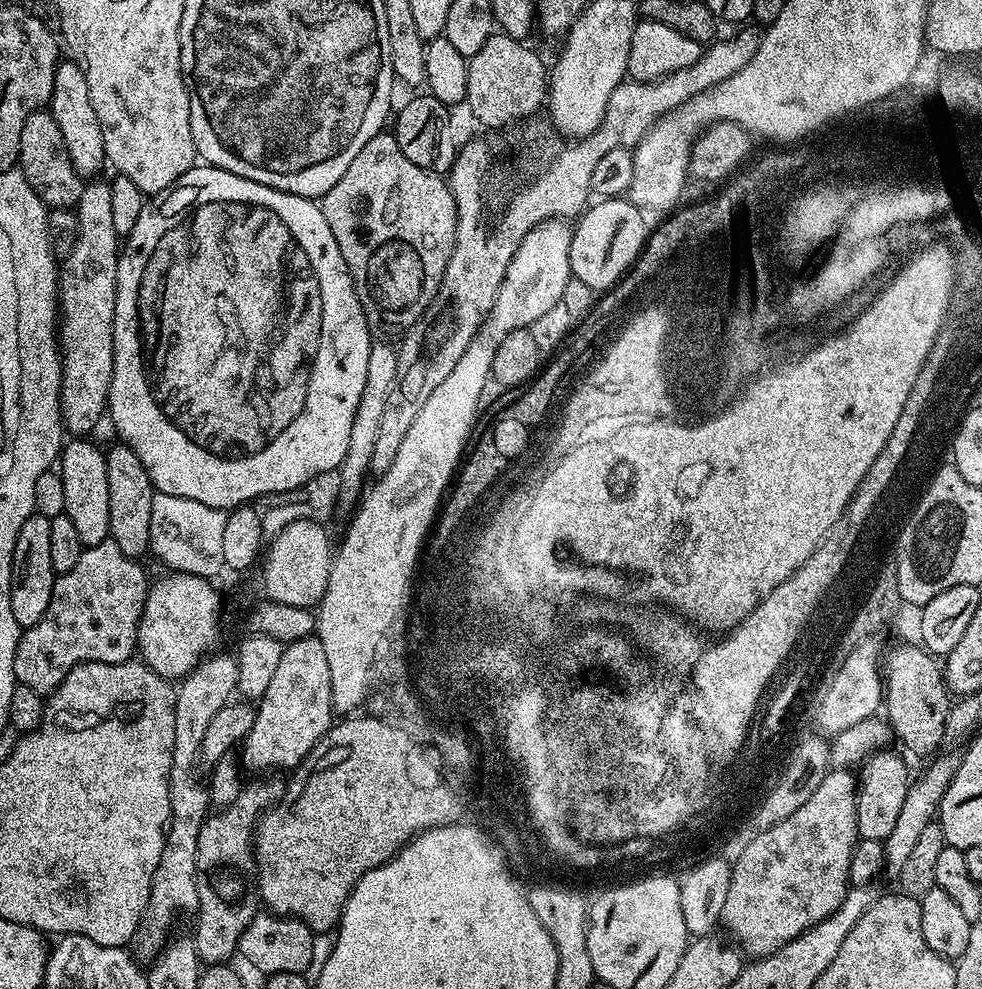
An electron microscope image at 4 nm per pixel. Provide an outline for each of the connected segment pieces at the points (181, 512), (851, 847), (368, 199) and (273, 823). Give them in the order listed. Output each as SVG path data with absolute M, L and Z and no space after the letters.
M156 492L150 502L150 542L148 543L151 555L156 555L162 563L165 564L165 569L172 572L185 572L186 574L194 574L195 576L202 576L205 578L216 578L219 572L225 571L224 559L222 558L222 530L226 526L226 518L228 512L222 508L215 508L214 506L202 506L202 502L194 502L194 498L178 498L174 494L166 494L165 492Z
M838 768L830 770L822 779L822 784L817 787L814 794L798 810L794 811L785 821L778 822L777 825L771 825L769 828L757 831L757 836L745 846L740 852L740 857L734 860L732 864L732 877L730 878L730 890L726 894L726 906L722 906L722 928L725 928L738 945L739 951L748 958L763 958L774 954L782 946L786 946L794 938L798 938L808 928L812 928L815 924L821 924L826 918L830 918L830 914L834 914L834 910L838 910L838 906L842 906L842 902L848 897L850 881L850 858L854 854L858 837L856 834L856 789L858 780L855 775L847 768Z
M381 130L377 136L370 138L370 142L366 142L366 146L362 146L362 150L358 150L358 155L354 158L354 162L350 162L346 174L342 174L342 178L338 178L338 182L334 182L332 189L323 196L322 207L326 222L330 226L330 234L334 234L334 238L338 242L338 250L342 250L342 258L352 276L356 296L366 314L368 331L376 338L380 338L380 336L403 337L404 333L412 328L414 322L418 322L424 311L432 305L432 299L435 298L436 291L440 289L440 283L444 277L446 262L450 262L450 254L454 251L456 203L454 202L454 194L448 189L447 179L441 173L431 172L422 166L414 166L414 162L410 162L410 158L406 158L406 154L402 154L395 135L391 131Z
M361 714L357 720L344 718L341 722L333 723L326 735L315 744L310 754L291 773L292 781L287 781L284 796L277 800L267 812L261 815L254 828L254 855L256 857L255 887L258 889L259 899L267 911L278 916L293 916L300 920L313 933L332 932L340 923L340 915L352 888L367 872L382 866L387 860L392 860L398 852L398 845L403 841L406 844L412 839L415 828L428 824L428 816L424 816L424 808L428 808L428 800L436 804L436 796L440 796L440 788L436 788L436 751L431 743L421 742L406 730L388 724L367 714Z

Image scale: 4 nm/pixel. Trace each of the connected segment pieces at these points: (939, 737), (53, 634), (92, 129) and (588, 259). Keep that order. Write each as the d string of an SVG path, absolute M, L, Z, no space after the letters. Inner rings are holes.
M896 644L889 652L887 649L883 657L882 668L886 675L883 677L882 708L884 712L888 711L886 720L892 727L893 737L904 743L903 751L913 752L916 756L931 757L937 751L935 748L946 740L944 727L948 721L950 700L947 700L947 695L932 696L932 688L945 687L937 657L913 644Z
M111 538L98 542L98 546L93 548L85 548L71 570L57 575L54 594L50 594L50 606L46 606L46 614L42 614L42 618L34 626L23 629L18 650L14 654L16 683L30 686L30 690L47 697L56 691L56 687L74 666L86 662L117 664L133 659L137 651L136 635L149 587L150 579L148 580L140 562L122 554L122 550L118 550Z
M71 58L61 59L54 70L50 111L54 122L58 122L58 130L62 130L62 142L66 142L74 170L81 178L99 177L100 167L106 164L102 126L98 122L98 114L94 114L94 102L90 102L90 86L86 86L86 74L82 74L76 61Z
M604 198L596 202L596 205L594 204L575 221L568 257L570 258L572 275L577 281L580 279L588 288L608 290L619 283L625 273L639 259L644 249L646 239L646 229L644 230L645 213L627 198Z

